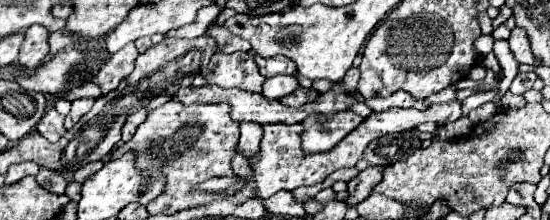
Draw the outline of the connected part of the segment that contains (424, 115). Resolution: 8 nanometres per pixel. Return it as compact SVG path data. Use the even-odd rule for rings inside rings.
M454 100L448 104L432 104L426 110L402 110L402 108L392 108L386 112L378 112L368 116L350 136L346 136L342 142L338 142L338 146L334 146L334 150L326 152L326 154L304 154L302 146L300 146L300 134L302 134L302 126L294 124L266 124L262 126L264 134L262 134L262 142L260 142L260 154L258 160L254 164L250 164L252 176L244 178L246 186L238 188L232 196L226 194L226 190L230 186L234 186L240 176L230 176L230 178L212 178L200 184L198 190L206 192L206 194L220 194L226 196L226 200L230 200L232 204L244 204L246 200L252 198L270 198L272 194L276 194L278 190L288 190L292 192L298 186L312 186L322 182L326 176L330 176L334 170L338 168L346 168L346 166L356 166L362 160L362 154L366 150L366 146L376 140L382 138L386 134L394 134L394 132L406 132L406 130L414 130L424 122L436 122L436 124L448 124L454 122L462 116L462 102Z

